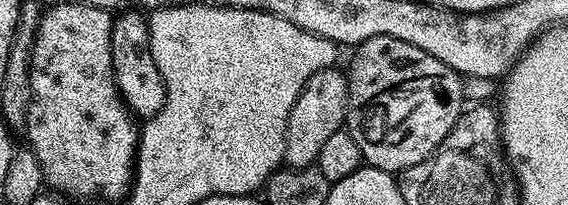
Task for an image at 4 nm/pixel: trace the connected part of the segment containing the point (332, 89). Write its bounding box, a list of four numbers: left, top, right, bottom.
[284,67,349,168]

